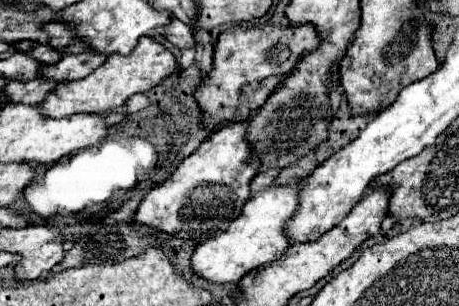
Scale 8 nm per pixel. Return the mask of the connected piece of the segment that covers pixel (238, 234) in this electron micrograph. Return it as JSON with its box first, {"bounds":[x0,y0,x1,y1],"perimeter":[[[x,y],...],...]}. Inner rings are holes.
{"bounds":[190,181,302,283],"perimeter":[[[300,181],[292,187],[266,187],[264,191],[258,191],[242,209],[242,215],[232,221],[230,229],[208,239],[206,243],[198,245],[190,259],[190,269],[194,275],[206,279],[208,283],[238,283],[248,271],[258,269],[266,263],[276,261],[286,249],[288,241],[282,235],[282,225],[290,221],[296,209],[296,199],[302,189]]]}

